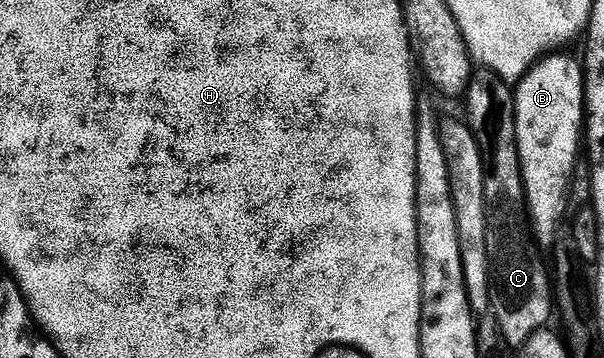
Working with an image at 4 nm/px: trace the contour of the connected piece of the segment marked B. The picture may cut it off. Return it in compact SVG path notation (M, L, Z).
M550 54L534 65L521 80L517 81L514 92L514 117L516 118L516 136L518 153L522 163L522 181L526 187L526 206L532 228L544 239L554 236L554 227L558 224L558 215L562 212L562 203L566 200L566 191L570 188L570 179L574 176L574 167L578 164L578 143L584 140L584 113L586 111L586 78L584 68L566 54Z

